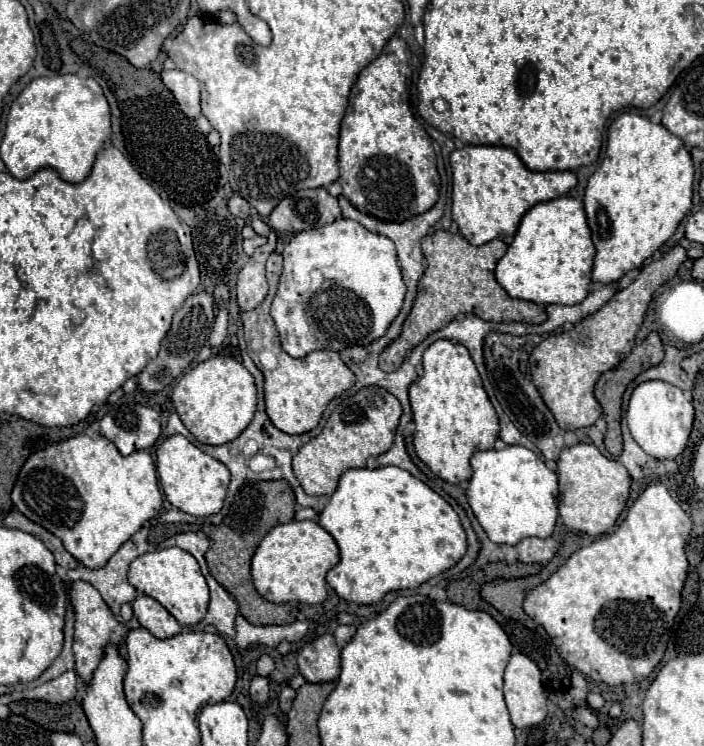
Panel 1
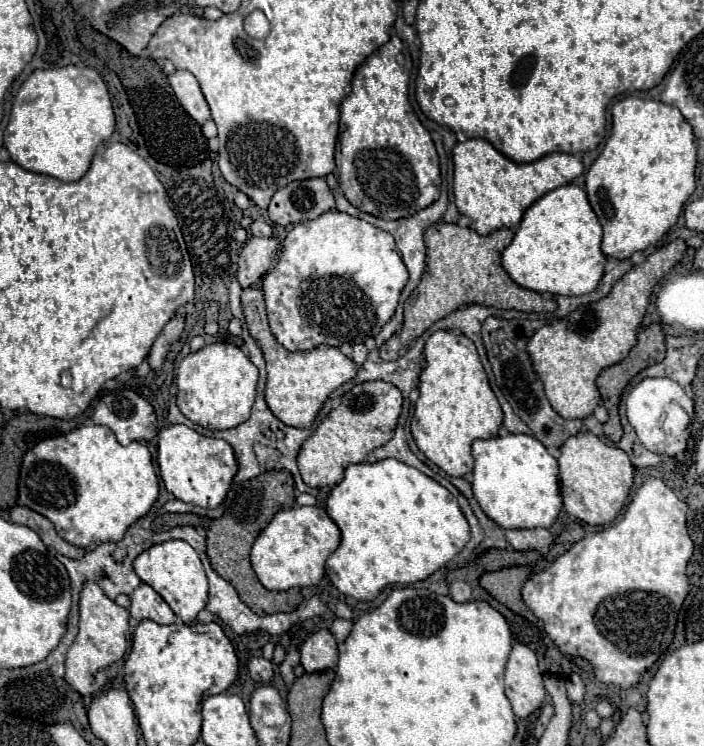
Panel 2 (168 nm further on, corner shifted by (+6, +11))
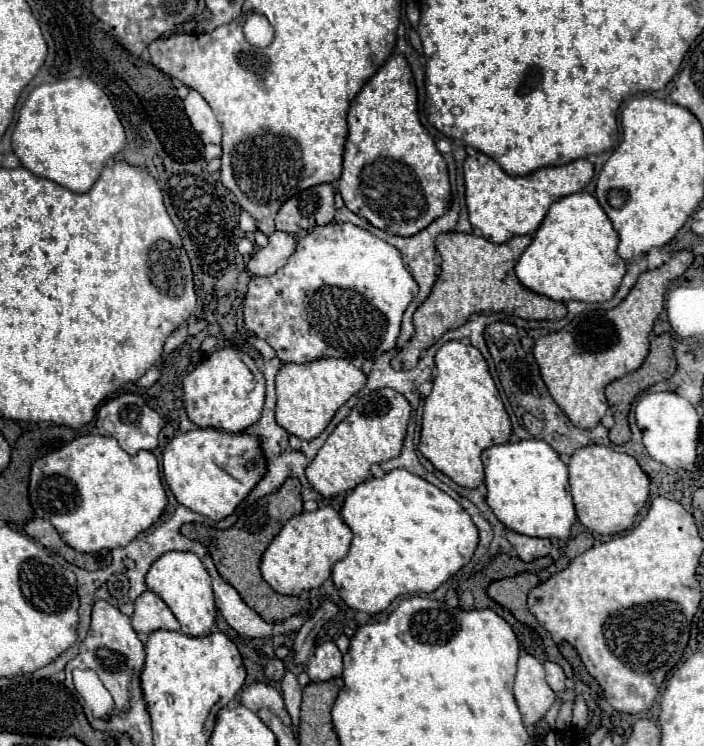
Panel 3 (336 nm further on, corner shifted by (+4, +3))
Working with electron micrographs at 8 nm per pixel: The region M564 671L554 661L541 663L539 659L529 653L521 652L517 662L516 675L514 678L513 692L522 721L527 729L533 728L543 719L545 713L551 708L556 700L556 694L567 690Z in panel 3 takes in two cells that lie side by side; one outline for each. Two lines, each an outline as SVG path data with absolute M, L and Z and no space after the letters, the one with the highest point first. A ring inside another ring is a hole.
M524 652L518 658L513 692L527 729L537 725L556 700L555 692L547 685L544 663Z
M545 661L544 670L546 672L547 685L551 687L551 690L556 694L561 694L567 690L566 677L561 666L554 661Z

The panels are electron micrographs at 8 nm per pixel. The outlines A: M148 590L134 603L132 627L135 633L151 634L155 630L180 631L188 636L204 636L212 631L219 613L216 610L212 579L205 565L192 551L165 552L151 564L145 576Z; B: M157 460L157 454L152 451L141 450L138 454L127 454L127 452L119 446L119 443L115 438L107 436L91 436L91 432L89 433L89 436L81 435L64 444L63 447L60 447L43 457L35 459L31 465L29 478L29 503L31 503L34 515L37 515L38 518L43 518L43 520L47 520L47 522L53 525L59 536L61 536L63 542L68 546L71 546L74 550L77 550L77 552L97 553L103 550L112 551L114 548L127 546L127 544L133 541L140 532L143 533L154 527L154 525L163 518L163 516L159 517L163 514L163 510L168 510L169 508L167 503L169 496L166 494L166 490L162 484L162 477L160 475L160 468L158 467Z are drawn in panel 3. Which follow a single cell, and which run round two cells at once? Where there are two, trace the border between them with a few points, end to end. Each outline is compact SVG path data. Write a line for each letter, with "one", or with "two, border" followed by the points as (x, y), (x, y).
A: two, border (148, 589), (170, 609), (178, 622), (180, 630)
B: one

